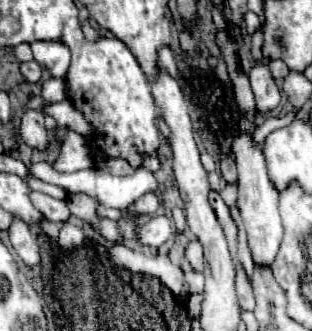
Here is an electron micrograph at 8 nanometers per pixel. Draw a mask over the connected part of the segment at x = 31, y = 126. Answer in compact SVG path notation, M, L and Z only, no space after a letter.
M26 110L22 116L20 126L22 140L34 150L48 150L48 130L44 126L44 112L42 110Z

